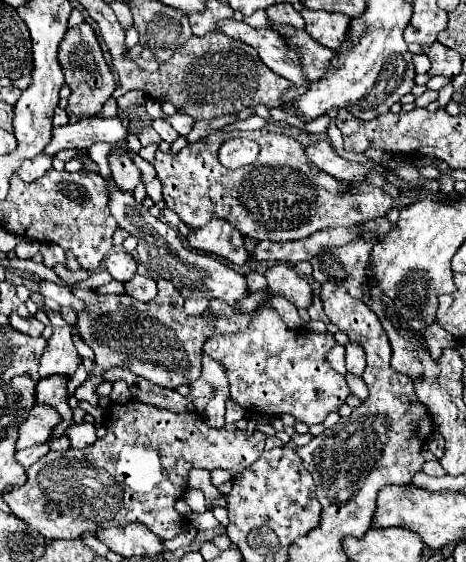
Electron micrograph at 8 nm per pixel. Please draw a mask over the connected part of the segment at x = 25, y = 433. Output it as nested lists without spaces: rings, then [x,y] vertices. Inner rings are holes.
[[[34,404],[26,422],[20,426],[20,436],[16,442],[18,450],[38,442],[50,442],[50,430],[54,430],[54,426],[58,426],[58,410],[54,410],[54,406]]]

